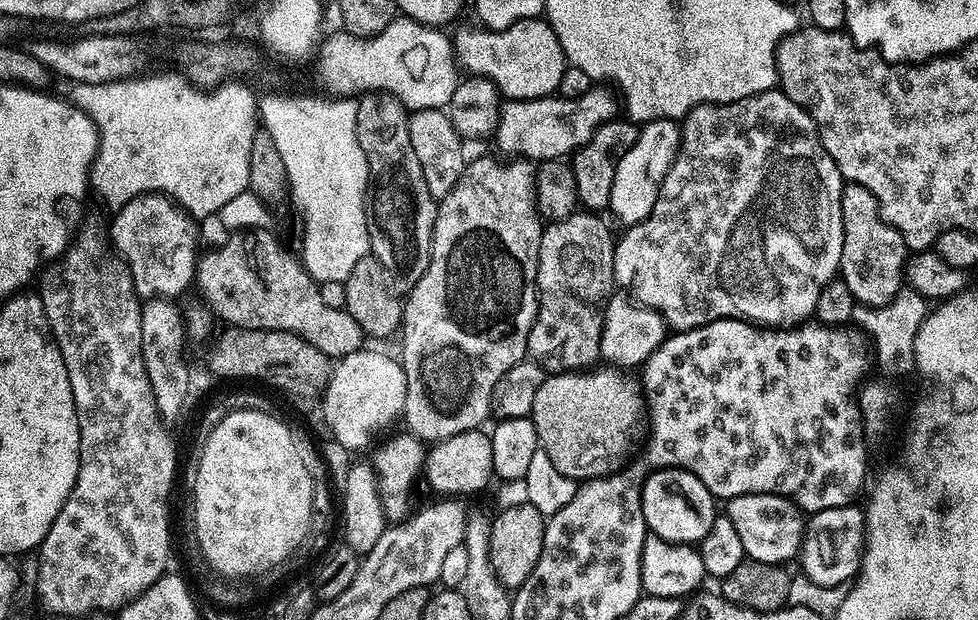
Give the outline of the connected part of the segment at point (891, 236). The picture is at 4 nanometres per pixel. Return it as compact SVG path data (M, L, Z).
M845 183L842 190L842 258L840 259L839 279L850 290L857 305L865 308L885 308L898 295L906 280L906 261L909 259L910 249L904 244L902 234L894 230L882 218L878 202L866 186Z

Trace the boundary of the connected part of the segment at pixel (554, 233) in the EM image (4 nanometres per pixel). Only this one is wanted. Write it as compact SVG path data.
M588 210L551 221L540 233L536 290L538 307L527 355L545 373L579 372L600 360L604 307L614 291L614 235Z

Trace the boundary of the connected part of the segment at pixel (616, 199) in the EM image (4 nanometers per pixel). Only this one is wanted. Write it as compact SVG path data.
M652 120L637 131L634 146L622 154L618 170L614 170L614 186L610 186L608 203L610 212L621 220L621 225L631 226L642 222L650 210L654 210L662 182L674 158L680 153L680 130L681 125L675 120Z

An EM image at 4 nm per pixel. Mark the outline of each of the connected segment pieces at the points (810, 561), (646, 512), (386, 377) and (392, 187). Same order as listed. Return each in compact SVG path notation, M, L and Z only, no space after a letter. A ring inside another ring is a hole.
M856 507L831 508L811 513L804 543L800 546L798 564L804 567L801 568L803 575L818 586L838 586L851 581L860 571L866 541L866 512L863 507Z
M657 468L645 475L640 493L642 514L651 535L670 544L696 546L710 534L710 526L718 515L718 504L694 473L681 468Z
M361 348L341 357L334 365L325 388L324 418L335 440L348 450L366 447L382 430L401 419L406 400L406 376L399 361L376 350Z
M365 92L356 100L357 138L365 151L369 164L369 182L367 191L367 214L371 255L387 268L388 275L401 289L410 290L426 274L432 249L432 231L436 221L436 199L426 186L426 174L422 174L422 165L418 163L418 154L410 143L409 109L396 96L388 92Z

